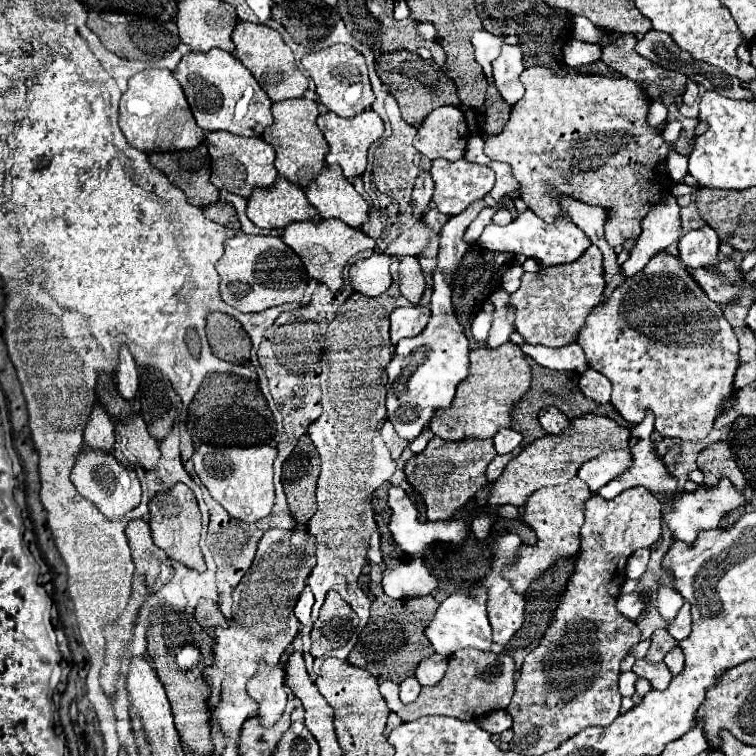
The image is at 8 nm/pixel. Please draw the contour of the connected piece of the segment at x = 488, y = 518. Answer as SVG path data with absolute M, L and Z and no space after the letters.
M576 476L566 484L558 484L558 486L548 486L548 488L540 488L538 492L534 492L528 502L526 502L526 512L520 514L519 508L514 506L498 506L498 508L486 508L488 514L480 514L474 518L472 522L472 532L478 540L484 541L491 531L493 525L499 519L520 519L526 524L532 526L532 530L538 536L538 544L534 548L522 545L518 555L518 562L510 568L506 568L504 578L512 582L514 590L518 594L524 594L524 590L530 586L530 582L534 578L540 576L540 572L548 570L556 558L568 558L574 556L578 552L580 546L580 526L584 524L584 502L590 498L590 490L586 488L586 484L582 484L582 480Z

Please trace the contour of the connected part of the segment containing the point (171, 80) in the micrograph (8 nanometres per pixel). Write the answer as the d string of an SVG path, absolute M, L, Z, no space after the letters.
M144 70L128 80L128 90L120 100L120 128L130 146L142 152L174 152L196 148L204 140L178 80L170 70Z

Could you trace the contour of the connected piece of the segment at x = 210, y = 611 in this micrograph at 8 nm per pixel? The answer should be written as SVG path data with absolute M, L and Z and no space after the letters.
M200 600L198 606L196 606L194 616L196 616L198 624L204 628L204 632L210 634L210 636L214 636L216 626L222 626L222 628L228 626L224 614L218 610L218 606L212 600Z

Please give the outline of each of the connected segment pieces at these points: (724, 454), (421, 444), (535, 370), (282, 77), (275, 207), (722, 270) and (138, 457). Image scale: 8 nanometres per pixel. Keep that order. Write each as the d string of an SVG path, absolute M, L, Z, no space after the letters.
M720 440L720 442L714 442L714 444L706 446L700 452L700 456L698 456L696 462L698 462L698 468L704 474L704 484L706 486L716 486L718 480L722 476L726 476L726 478L730 478L734 482L734 486L740 492L744 492L746 482L744 482L744 476L742 476L740 468L734 462L734 456L730 452L728 442Z
M424 428L424 430L422 430L422 434L420 434L416 440L412 440L412 442L410 442L410 448L412 448L412 452L414 452L414 454L422 452L422 450L426 448L426 444L430 442L430 438L432 438L432 436L434 436L434 434L430 432L430 428Z
M526 358L526 360L530 364L530 368L532 368L532 384L530 384L530 390L522 396L522 400L518 404L514 404L514 410L510 410L512 428L518 430L520 434L524 434L524 424L530 426L530 428L526 428L526 432L536 432L536 416L538 416L538 410L544 408L544 406L556 406L570 420L578 418L578 416L584 416L584 414L600 414L600 416L612 418L614 422L622 427L631 429L634 426L634 424L626 422L612 404L596 404L594 400L586 398L578 388L578 378L580 376L576 372L558 372L558 370L538 366L532 358Z
M238 22L232 32L232 42L236 44L234 58L240 60L252 76L258 80L262 90L268 94L272 102L286 100L286 98L300 98L304 96L308 88L308 78L298 70L292 50L284 44L278 30L272 30L264 24L252 24L252 22Z
M282 176L276 178L268 190L256 188L254 194L250 194L246 216L258 228L284 228L290 222L320 220L316 210L306 200L304 190L296 184L290 184Z
M728 256L722 258L714 268L688 268L690 276L698 282L704 294L716 304L734 304L740 302L740 292L744 286L744 274L740 266Z
M134 414L128 420L116 420L114 434L114 456L122 464L126 464L128 468L142 466L144 470L152 470L158 464L158 442L148 434L142 416Z

